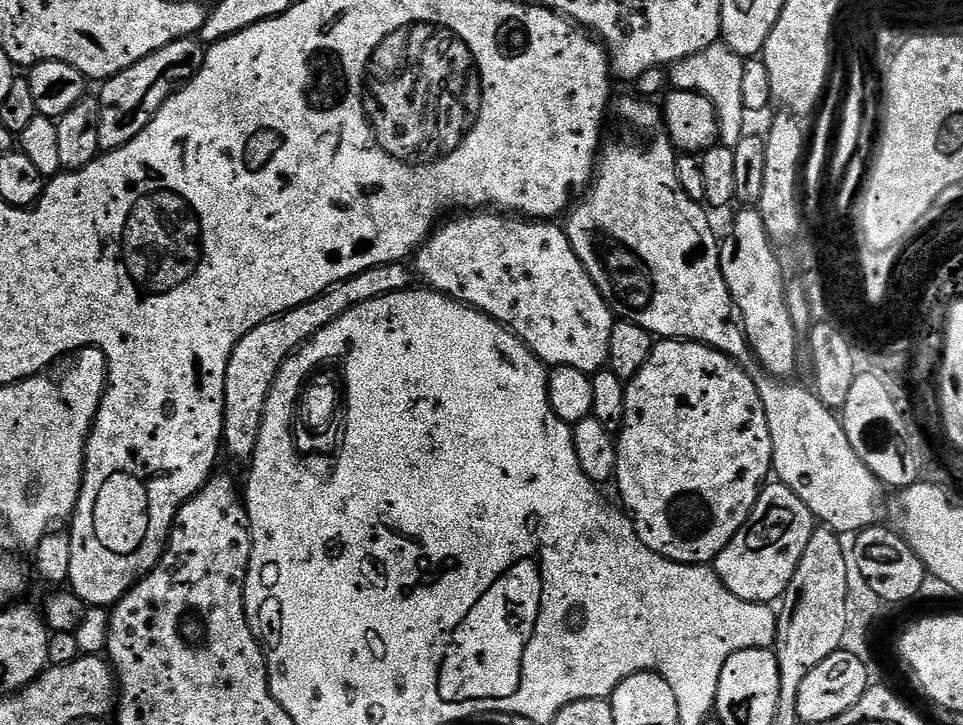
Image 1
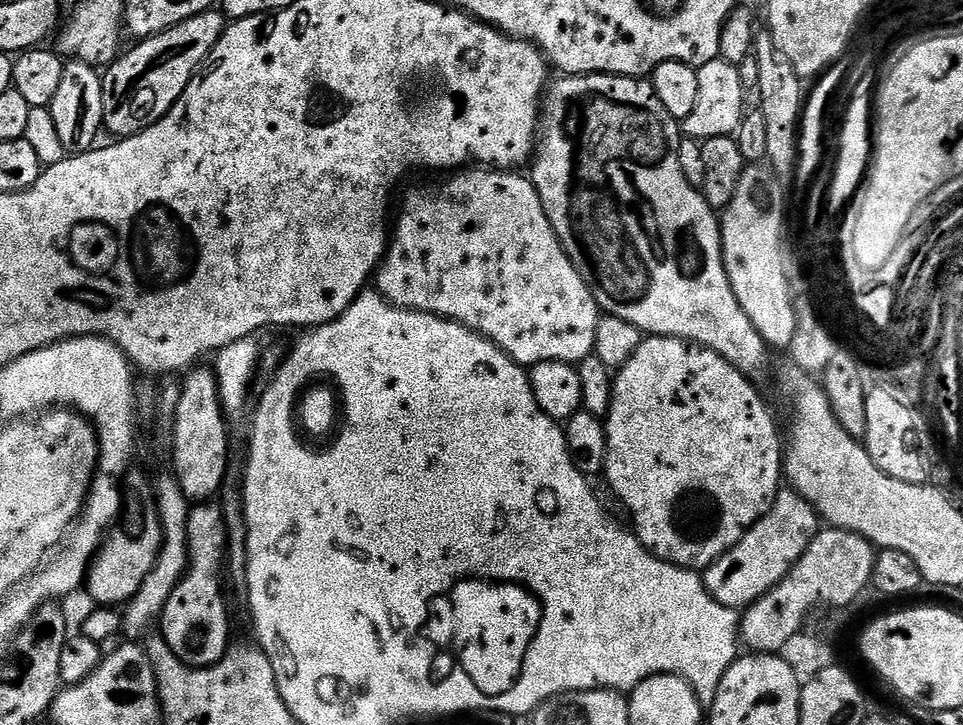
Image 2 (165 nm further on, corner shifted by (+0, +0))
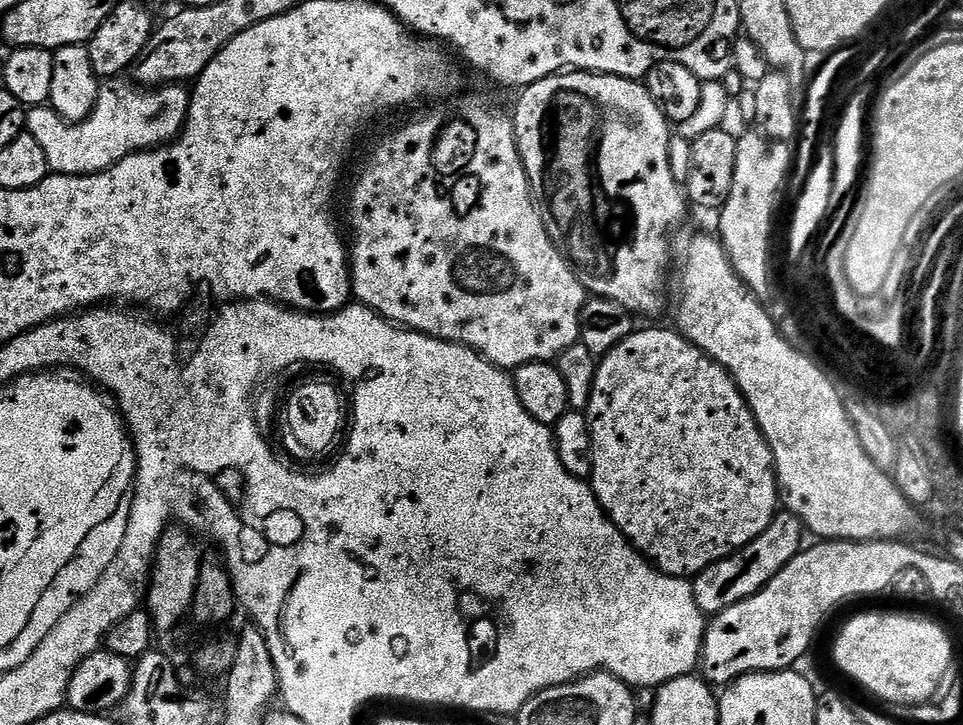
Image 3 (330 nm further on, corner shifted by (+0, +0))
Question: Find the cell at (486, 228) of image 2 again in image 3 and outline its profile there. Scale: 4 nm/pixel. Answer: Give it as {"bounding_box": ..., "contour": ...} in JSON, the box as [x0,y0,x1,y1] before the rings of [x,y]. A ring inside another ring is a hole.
{"bounding_box":[348,96,586,370],"contour":[[[464,96],[461,100],[449,99],[448,105],[444,102],[437,103],[433,112],[424,112],[420,116],[420,120],[412,120],[409,124],[401,126],[397,132],[388,132],[376,144],[376,149],[372,152],[372,157],[368,160],[368,165],[364,168],[364,173],[356,180],[356,185],[352,188],[352,197],[348,200],[348,216],[352,219],[352,240],[350,236],[350,267],[352,270],[352,294],[353,297],[364,307],[372,309],[386,320],[392,321],[397,326],[403,326],[413,332],[421,332],[427,336],[433,336],[439,340],[449,340],[452,344],[465,344],[468,348],[473,348],[480,356],[485,356],[495,368],[503,368],[505,370],[515,370],[533,364],[534,362],[552,362],[557,356],[562,354],[562,350],[566,350],[570,346],[574,346],[580,339],[580,311],[586,299],[586,293],[582,282],[578,282],[578,278],[574,274],[574,270],[568,261],[565,260],[554,246],[554,242],[550,238],[550,234],[546,230],[546,226],[542,222],[539,210],[536,209],[536,203],[532,200],[532,187],[528,185],[528,175],[522,166],[522,158],[518,154],[518,146],[516,145],[516,125],[511,115],[503,116],[496,108],[491,108],[488,104],[483,104],[480,100],[475,100],[472,96]]]}

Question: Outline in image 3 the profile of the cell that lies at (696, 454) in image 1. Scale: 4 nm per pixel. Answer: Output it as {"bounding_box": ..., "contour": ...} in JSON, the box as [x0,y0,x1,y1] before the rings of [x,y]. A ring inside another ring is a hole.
{"bounding_box":[586,328,778,578],"contour":[[[644,328],[641,332],[640,329],[633,331],[631,336],[627,336],[617,348],[610,350],[597,363],[594,386],[586,409],[594,458],[590,483],[592,493],[598,498],[604,513],[611,518],[612,524],[637,552],[641,552],[667,576],[695,578],[702,570],[726,559],[754,538],[758,538],[758,534],[762,534],[762,530],[766,530],[766,526],[770,526],[772,519],[778,515],[776,463],[770,446],[754,414],[748,409],[739,386],[732,380],[732,375],[721,364],[711,360],[705,352],[695,348],[679,332],[668,328]]]}

